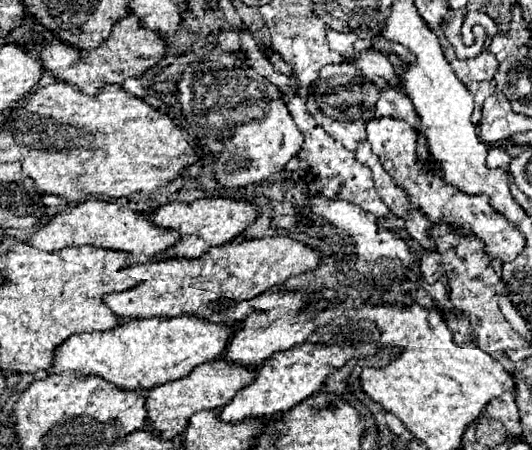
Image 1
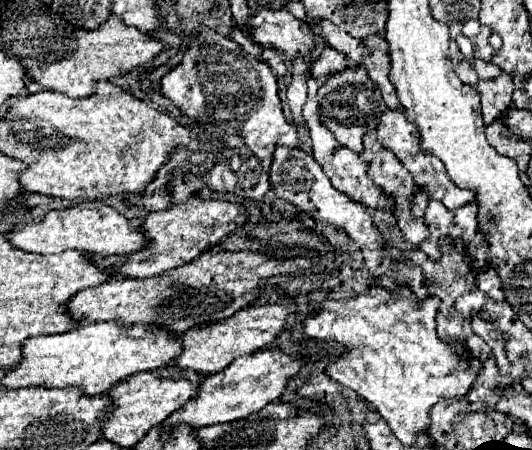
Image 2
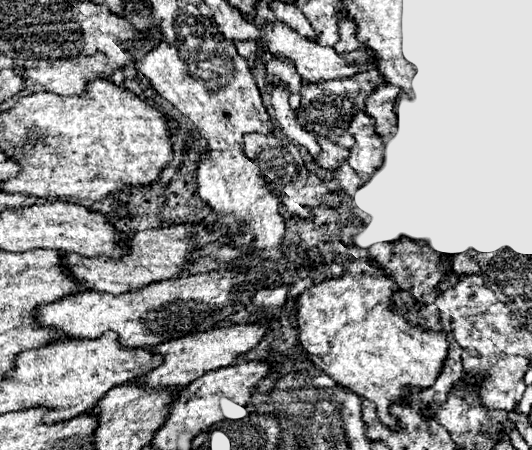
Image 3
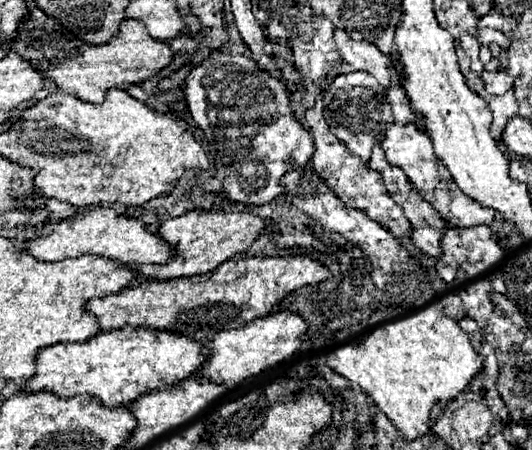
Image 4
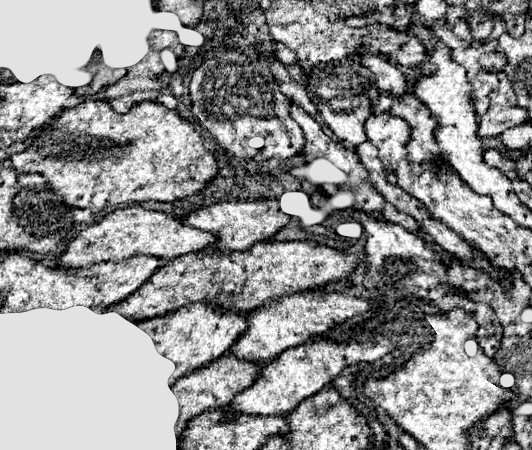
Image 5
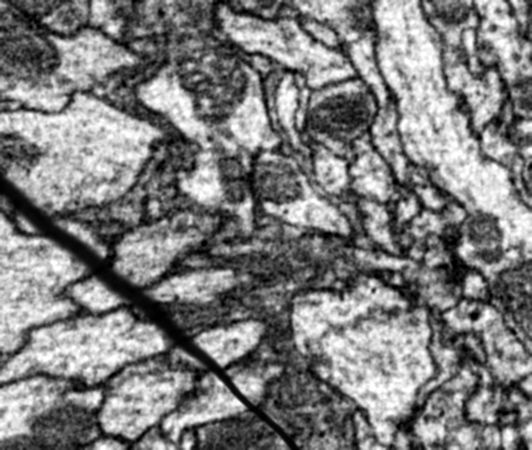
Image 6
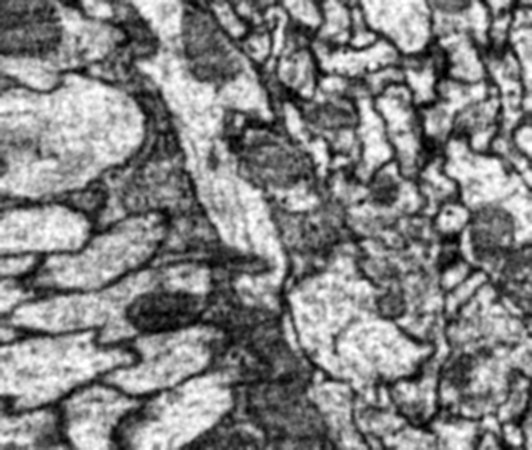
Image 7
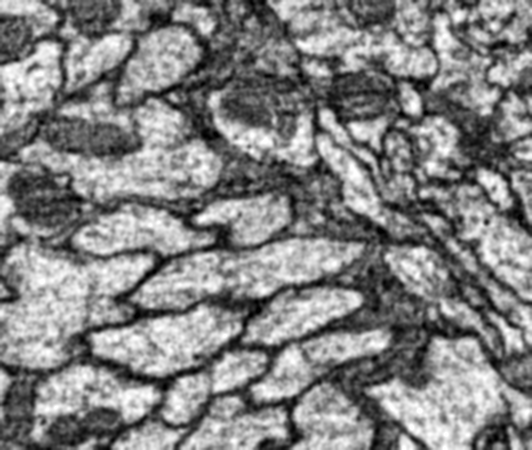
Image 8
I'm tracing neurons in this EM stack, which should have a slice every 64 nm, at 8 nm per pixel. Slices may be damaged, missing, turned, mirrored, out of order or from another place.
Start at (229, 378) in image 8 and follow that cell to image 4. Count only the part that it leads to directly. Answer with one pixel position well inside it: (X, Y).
(160, 416)

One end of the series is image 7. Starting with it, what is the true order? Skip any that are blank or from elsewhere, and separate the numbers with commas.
7, 3, 6, 2, 4, 1, 5, 8

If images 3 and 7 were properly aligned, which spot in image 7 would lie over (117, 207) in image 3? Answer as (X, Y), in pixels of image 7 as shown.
(106, 198)

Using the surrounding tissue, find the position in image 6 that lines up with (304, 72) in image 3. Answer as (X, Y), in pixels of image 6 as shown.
(315, 77)

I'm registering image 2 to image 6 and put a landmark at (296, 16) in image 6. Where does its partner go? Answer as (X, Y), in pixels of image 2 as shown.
(301, 11)

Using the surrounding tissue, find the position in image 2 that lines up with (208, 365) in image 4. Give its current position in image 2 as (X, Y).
(199, 350)

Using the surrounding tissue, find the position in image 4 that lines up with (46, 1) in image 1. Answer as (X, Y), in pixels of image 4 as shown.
(62, 8)

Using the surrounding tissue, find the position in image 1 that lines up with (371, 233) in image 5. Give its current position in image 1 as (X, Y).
(366, 237)

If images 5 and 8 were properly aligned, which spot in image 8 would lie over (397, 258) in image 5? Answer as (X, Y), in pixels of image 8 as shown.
(401, 264)

